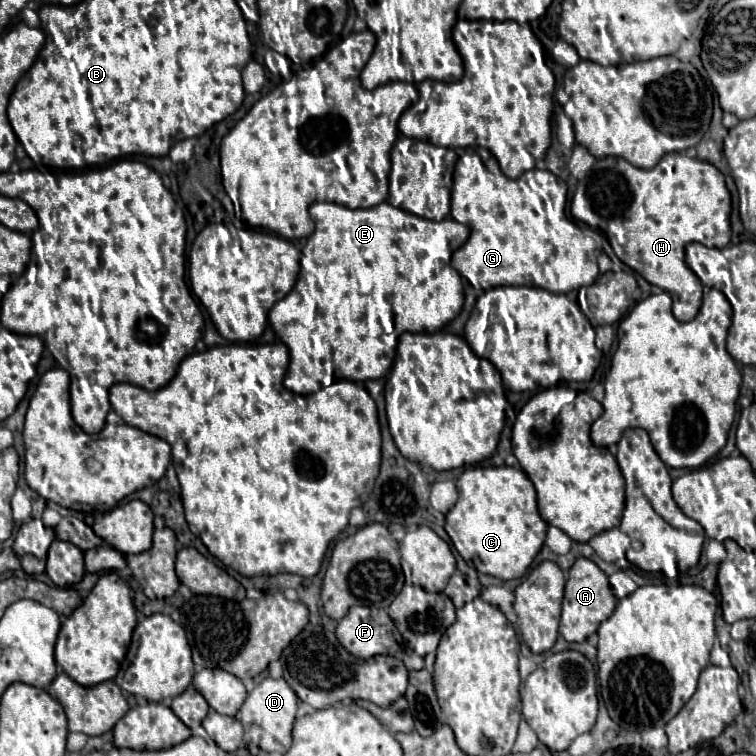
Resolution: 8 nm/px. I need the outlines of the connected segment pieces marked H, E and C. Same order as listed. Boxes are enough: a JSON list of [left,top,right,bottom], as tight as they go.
[[571,152,731,321],[269,201,470,395],[445,465,547,579]]

